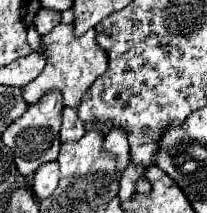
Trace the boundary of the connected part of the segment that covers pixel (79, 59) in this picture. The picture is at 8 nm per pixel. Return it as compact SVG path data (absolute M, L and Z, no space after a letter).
M59 24L51 30L51 34L45 34L41 38L47 48L47 52L45 52L47 64L45 64L45 70L23 88L23 98L27 100L27 104L35 104L39 98L43 98L43 94L57 88L63 92L65 106L77 108L81 104L83 94L107 70L107 52L101 46L97 46L95 30L89 30L81 38L75 36L73 30L75 30L75 24Z

